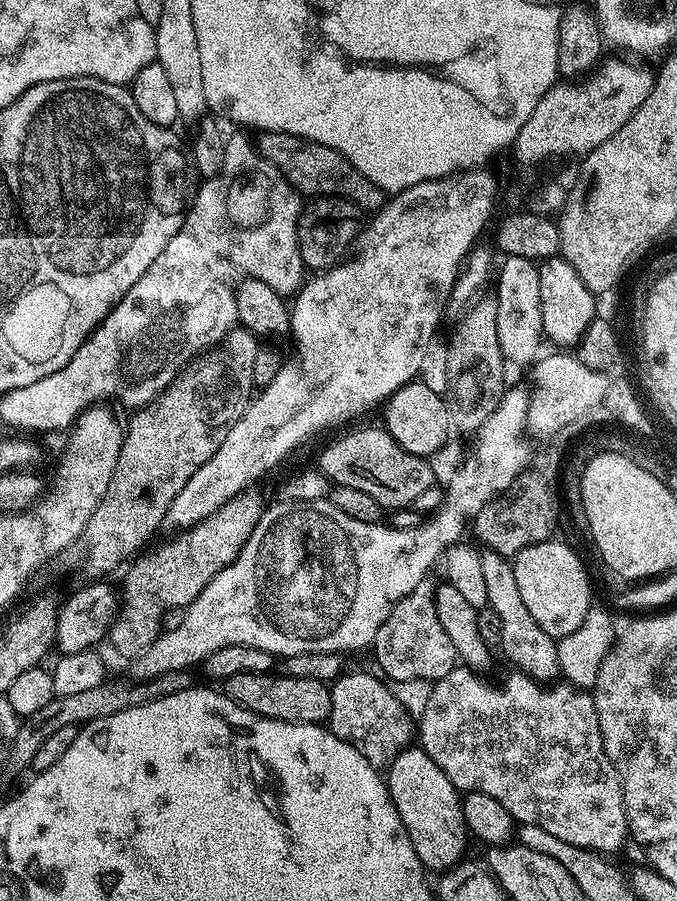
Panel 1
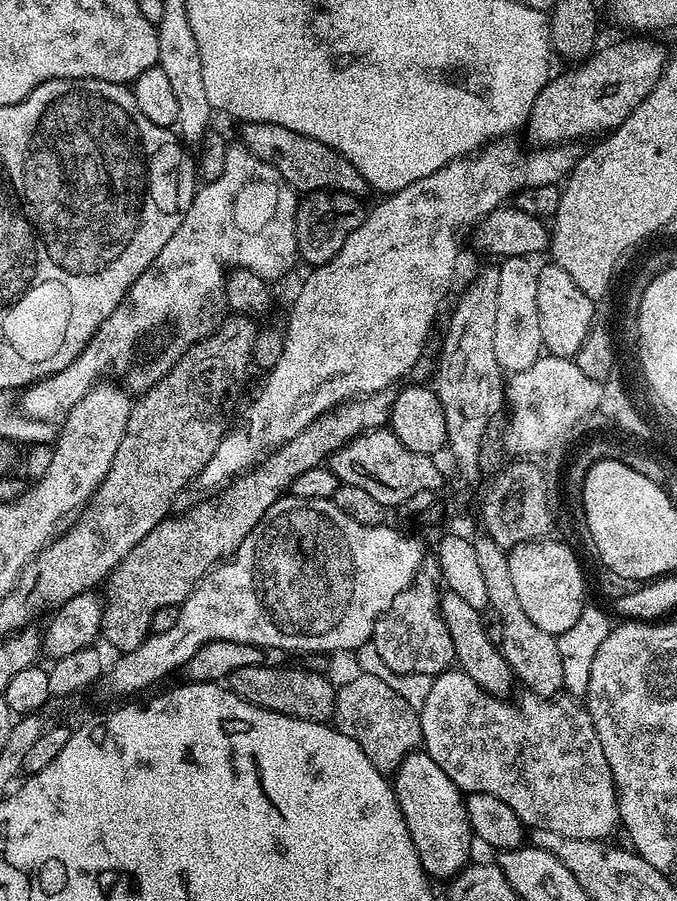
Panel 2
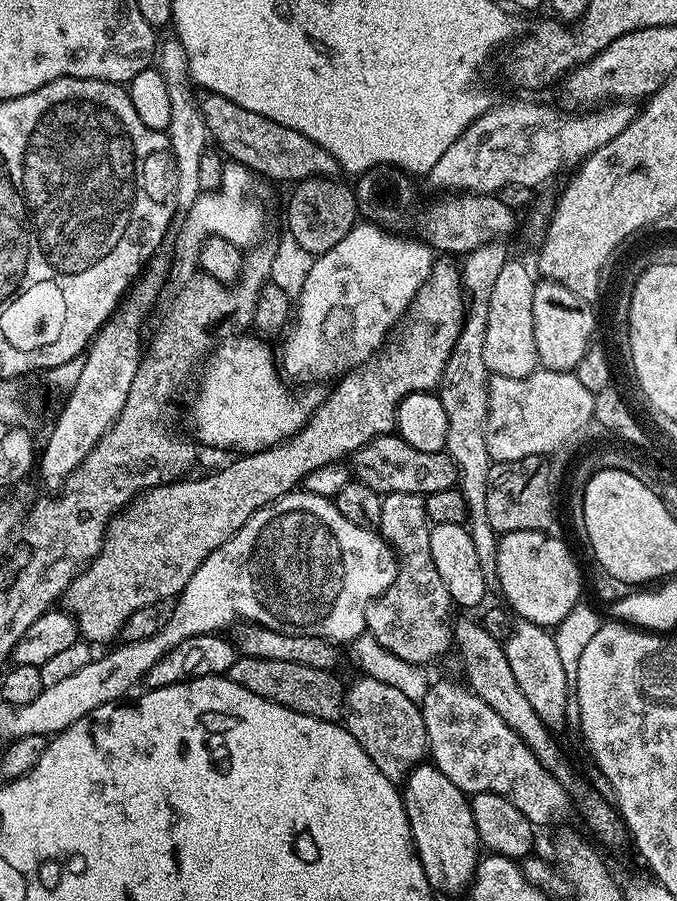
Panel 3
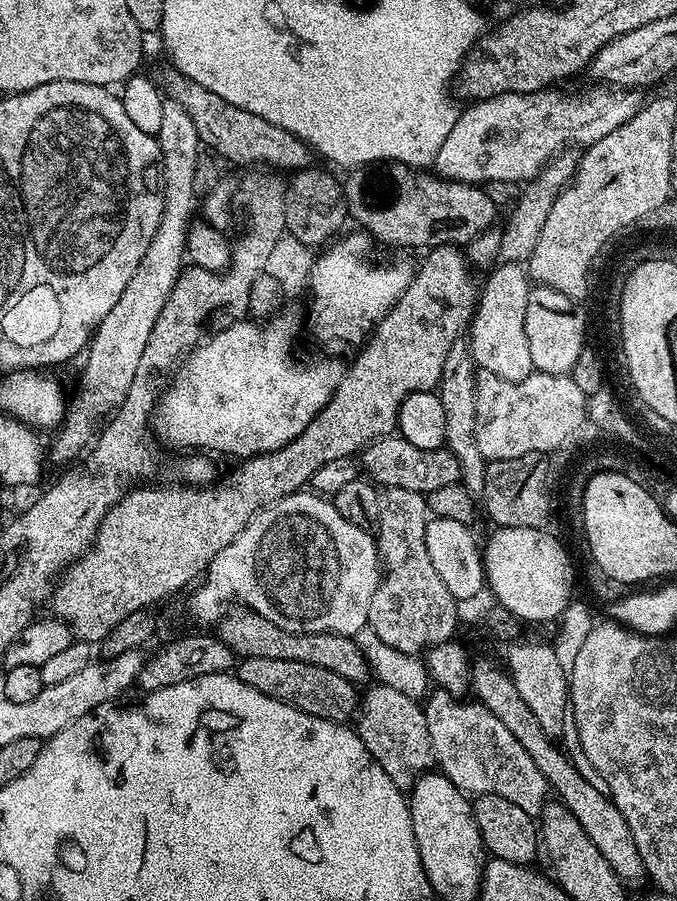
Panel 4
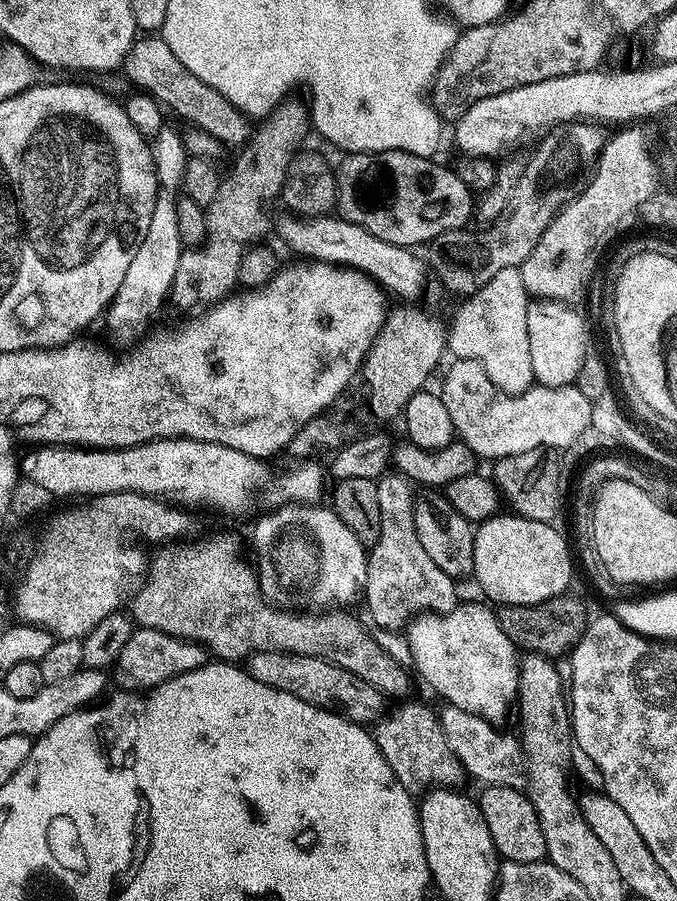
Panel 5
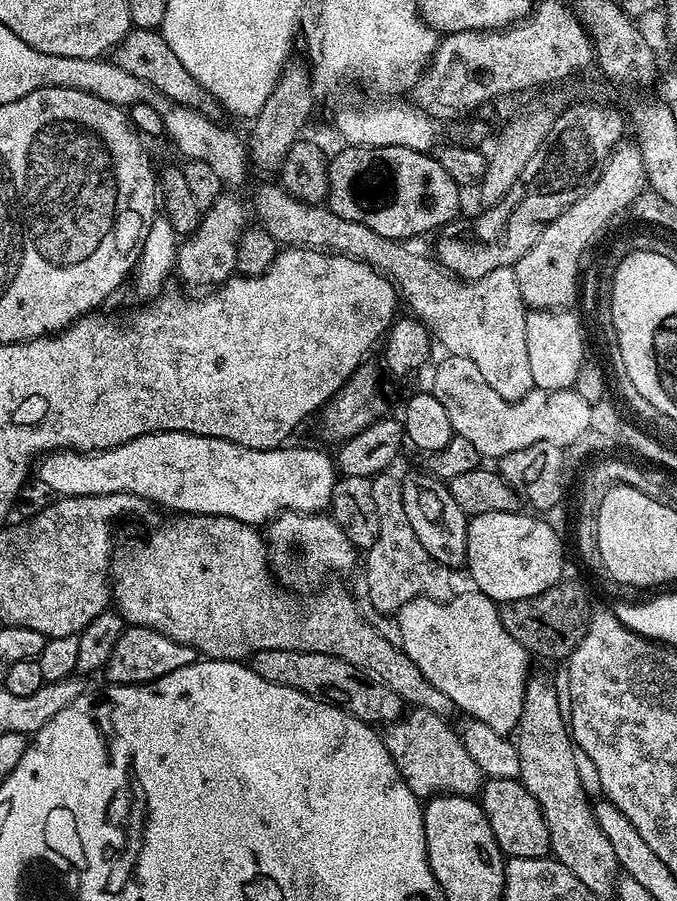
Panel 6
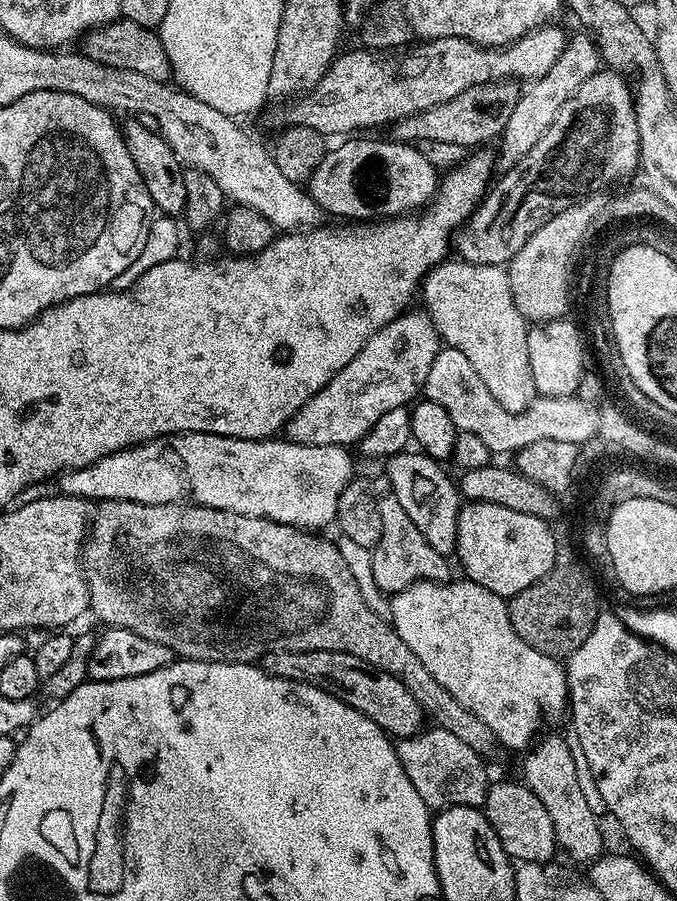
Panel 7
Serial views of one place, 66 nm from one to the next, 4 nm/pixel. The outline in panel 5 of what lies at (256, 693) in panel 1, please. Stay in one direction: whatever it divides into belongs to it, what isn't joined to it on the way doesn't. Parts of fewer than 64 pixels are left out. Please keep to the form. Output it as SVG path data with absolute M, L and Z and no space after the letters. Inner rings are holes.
M256 652L246 661L246 672L266 687L293 695L294 698L307 704L344 708L340 709L343 715L354 724L371 725L380 712L380 709L378 710L378 704L380 700L382 701L380 689L372 684L367 684L365 680L360 680L346 669L339 668L336 664L331 664L314 655L304 658L287 655L284 652ZM332 704L337 704L337 706Z

